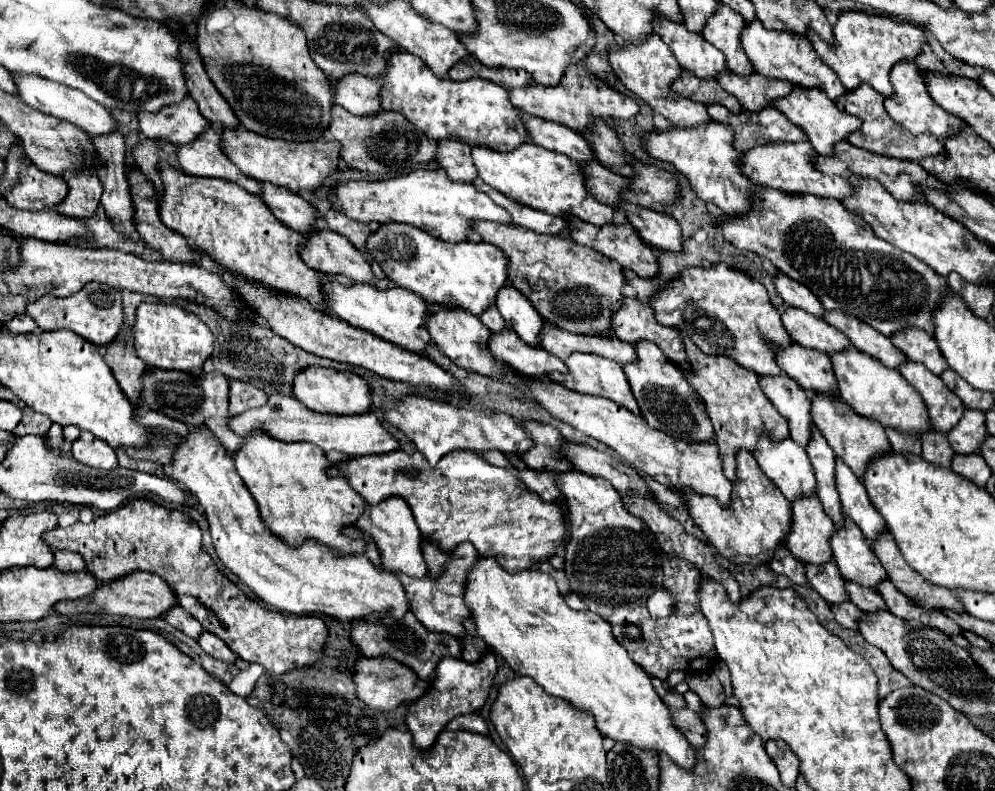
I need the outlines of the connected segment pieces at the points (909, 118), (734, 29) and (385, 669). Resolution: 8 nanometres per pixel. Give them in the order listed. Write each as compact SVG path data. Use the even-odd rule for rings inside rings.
M914 62L894 64L890 70L890 84L894 86L894 94L884 100L884 108L896 124L904 126L912 134L928 132L934 134L938 140L944 140L962 126L962 120L958 120L956 116L934 104L934 100L930 100L930 94L926 92L926 84L922 84L922 76L918 76L918 66Z
M720 4L718 10L706 18L702 36L724 54L728 70L732 70L734 74L748 76L752 72L752 68L750 68L750 62L746 60L746 54L742 52L740 40L738 40L738 34L742 32L742 24L744 24L744 20L742 20L742 16L738 16L738 12L734 12L726 4Z
M362 656L362 658L358 658L354 672L352 672L352 682L354 682L354 688L356 688L356 696L364 704L368 704L370 708L376 708L376 710L382 710L382 712L394 710L400 702L416 700L430 686L428 682L420 680L414 670L410 670L404 664L390 660L386 656L378 656L378 658L364 658Z

